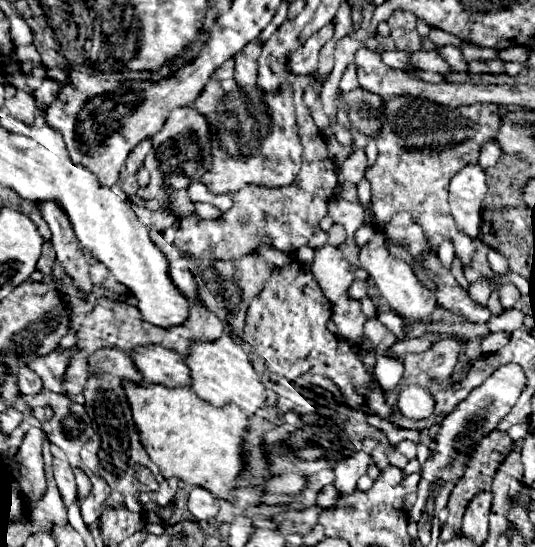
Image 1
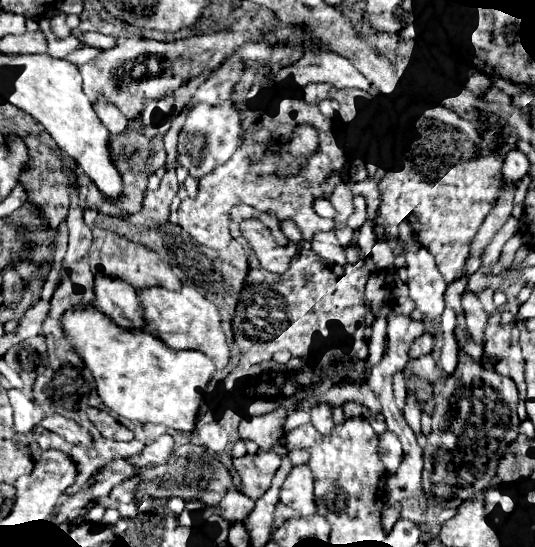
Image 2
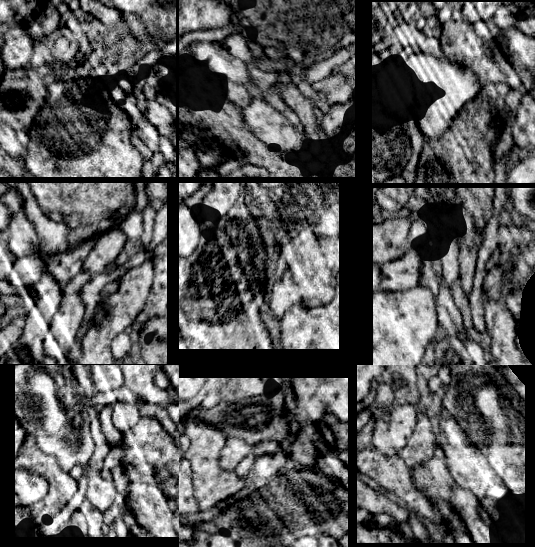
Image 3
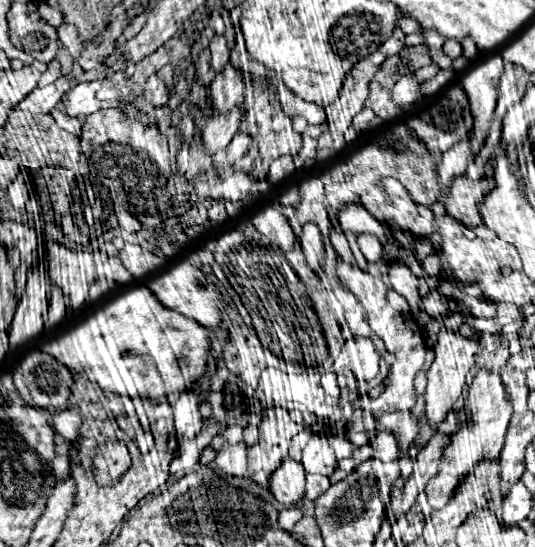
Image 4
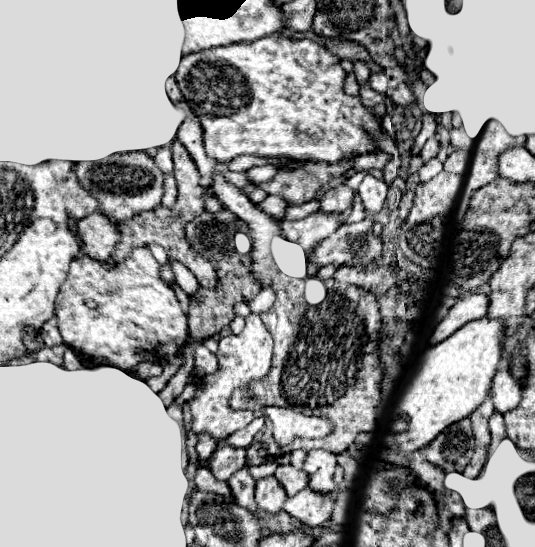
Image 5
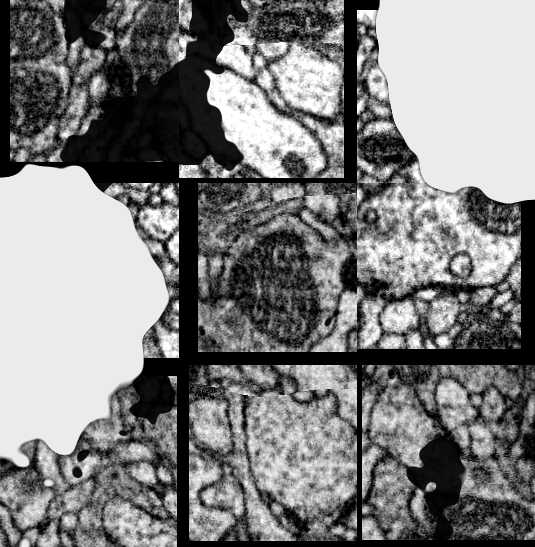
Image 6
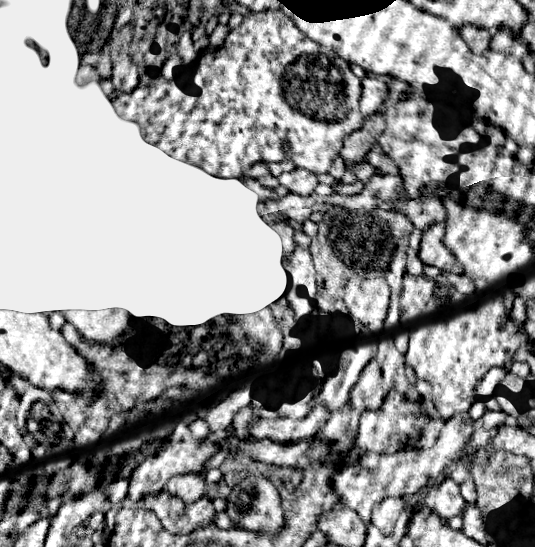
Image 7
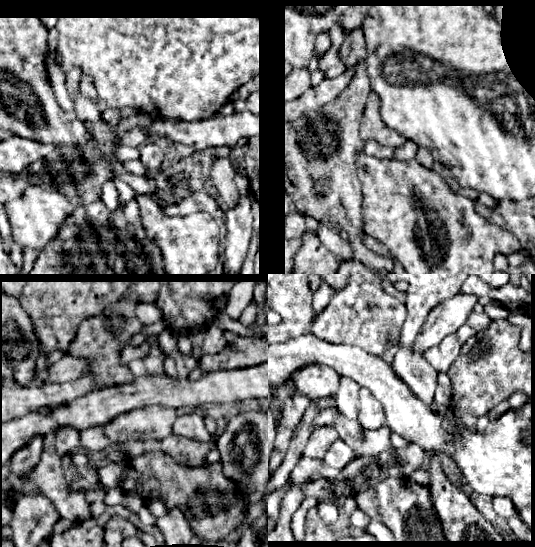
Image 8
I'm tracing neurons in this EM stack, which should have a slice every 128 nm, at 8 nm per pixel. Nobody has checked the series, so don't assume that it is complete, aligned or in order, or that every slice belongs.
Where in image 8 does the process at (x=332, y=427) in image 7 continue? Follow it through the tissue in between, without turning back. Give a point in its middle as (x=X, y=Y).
(x=323, y=297)

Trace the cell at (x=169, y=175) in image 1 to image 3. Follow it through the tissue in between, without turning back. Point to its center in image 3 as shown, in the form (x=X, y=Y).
(x=272, y=128)

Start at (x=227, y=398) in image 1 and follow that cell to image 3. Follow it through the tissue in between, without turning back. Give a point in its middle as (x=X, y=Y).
(x=307, y=271)

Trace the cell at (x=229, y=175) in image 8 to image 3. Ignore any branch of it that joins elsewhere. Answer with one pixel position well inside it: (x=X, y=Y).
(x=236, y=93)

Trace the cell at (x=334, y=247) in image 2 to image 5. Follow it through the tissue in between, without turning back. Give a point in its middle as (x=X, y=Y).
(x=353, y=243)

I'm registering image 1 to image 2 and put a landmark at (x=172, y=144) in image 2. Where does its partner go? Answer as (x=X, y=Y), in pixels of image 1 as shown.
(x=165, y=159)

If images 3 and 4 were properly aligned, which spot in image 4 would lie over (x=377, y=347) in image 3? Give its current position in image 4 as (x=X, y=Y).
(x=139, y=347)

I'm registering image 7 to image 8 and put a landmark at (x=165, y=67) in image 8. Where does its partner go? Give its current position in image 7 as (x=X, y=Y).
(x=197, y=139)

